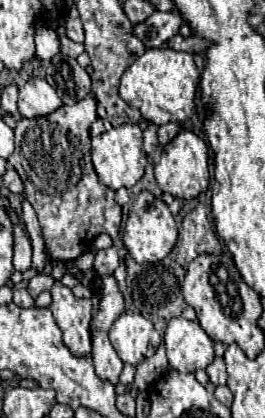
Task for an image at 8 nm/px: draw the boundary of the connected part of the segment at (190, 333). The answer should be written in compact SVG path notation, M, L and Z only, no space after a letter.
M171 318L163 336L169 366L177 372L205 370L215 354L213 340L205 334L199 322L189 322L185 318Z

